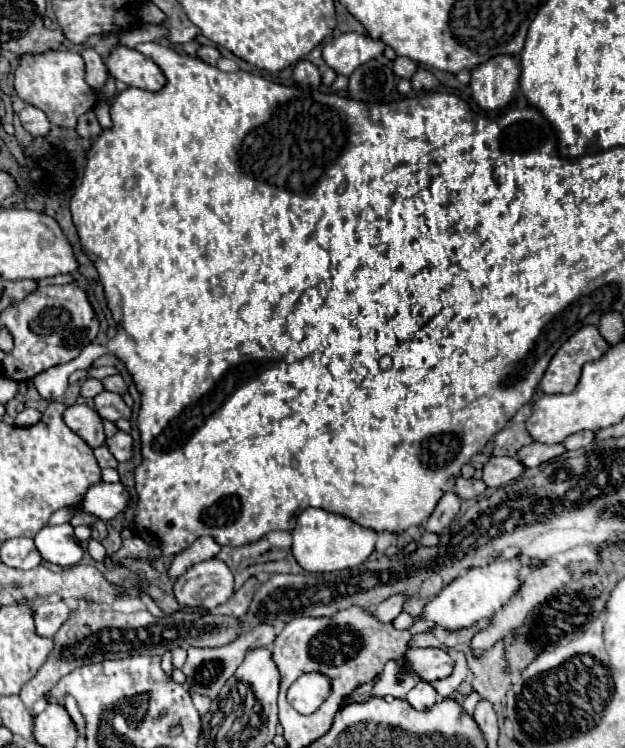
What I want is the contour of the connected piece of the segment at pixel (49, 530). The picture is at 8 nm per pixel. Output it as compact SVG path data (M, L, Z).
M69 522L59 526L45 526L35 536L35 546L43 560L59 566L75 566L83 558L83 548L75 538L73 526Z

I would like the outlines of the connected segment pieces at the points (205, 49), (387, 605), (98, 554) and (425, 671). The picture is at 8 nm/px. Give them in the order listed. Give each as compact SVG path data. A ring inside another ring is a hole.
M201 46L199 52L197 52L197 56L199 56L203 62L211 64L211 66L215 66L217 60L221 58L221 54L219 54L219 50L217 50L215 46Z
M393 594L389 596L385 602L381 602L377 608L375 608L375 618L379 618L381 622L391 622L395 620L401 610L403 610L403 604L407 602L407 596L405 594Z
M90 539L88 542L87 551L93 559L98 560L99 562L105 562L107 552L99 541Z
M411 648L405 654L409 672L421 676L427 682L437 682L453 672L453 658L441 648Z

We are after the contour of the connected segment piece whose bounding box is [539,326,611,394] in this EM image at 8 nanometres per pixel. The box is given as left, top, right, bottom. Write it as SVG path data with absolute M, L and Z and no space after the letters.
M583 326L551 358L539 388L545 394L573 392L579 382L583 364L603 358L609 348L609 342L599 334L597 326Z

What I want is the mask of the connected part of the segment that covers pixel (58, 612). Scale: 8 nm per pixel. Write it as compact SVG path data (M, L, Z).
M59 598L57 602L43 602L35 610L35 628L39 636L53 636L59 626L63 626L69 618L67 604Z

